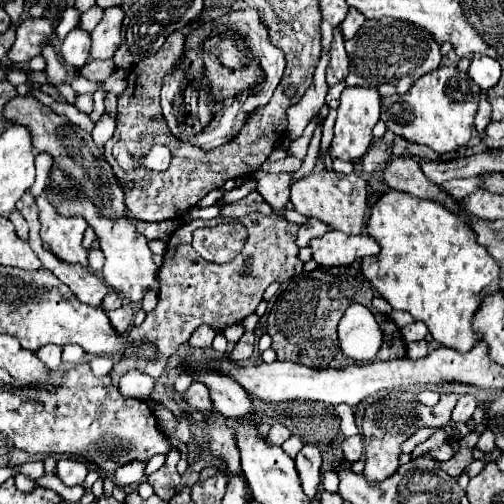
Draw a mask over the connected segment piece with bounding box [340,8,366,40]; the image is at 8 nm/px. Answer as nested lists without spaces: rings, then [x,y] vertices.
[[[350,8],[348,10],[348,16],[346,16],[346,20],[340,24],[340,30],[342,30],[342,34],[344,34],[344,38],[348,40],[348,38],[352,38],[358,30],[360,30],[360,26],[364,24],[364,16],[356,10],[356,8]]]

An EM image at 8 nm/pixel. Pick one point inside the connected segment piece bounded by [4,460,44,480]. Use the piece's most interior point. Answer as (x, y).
(33, 470)

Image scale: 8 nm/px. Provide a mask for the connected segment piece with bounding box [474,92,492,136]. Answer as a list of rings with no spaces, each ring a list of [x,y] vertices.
[[[482,92],[482,94],[480,94],[480,108],[478,108],[478,114],[476,114],[476,118],[474,118],[474,126],[476,126],[476,130],[478,130],[480,136],[484,136],[484,128],[486,128],[488,122],[490,122],[490,112],[492,112],[492,106],[490,106],[486,94]]]

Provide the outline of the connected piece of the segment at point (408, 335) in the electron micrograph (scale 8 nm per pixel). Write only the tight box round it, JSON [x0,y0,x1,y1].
[400,322,428,344]

